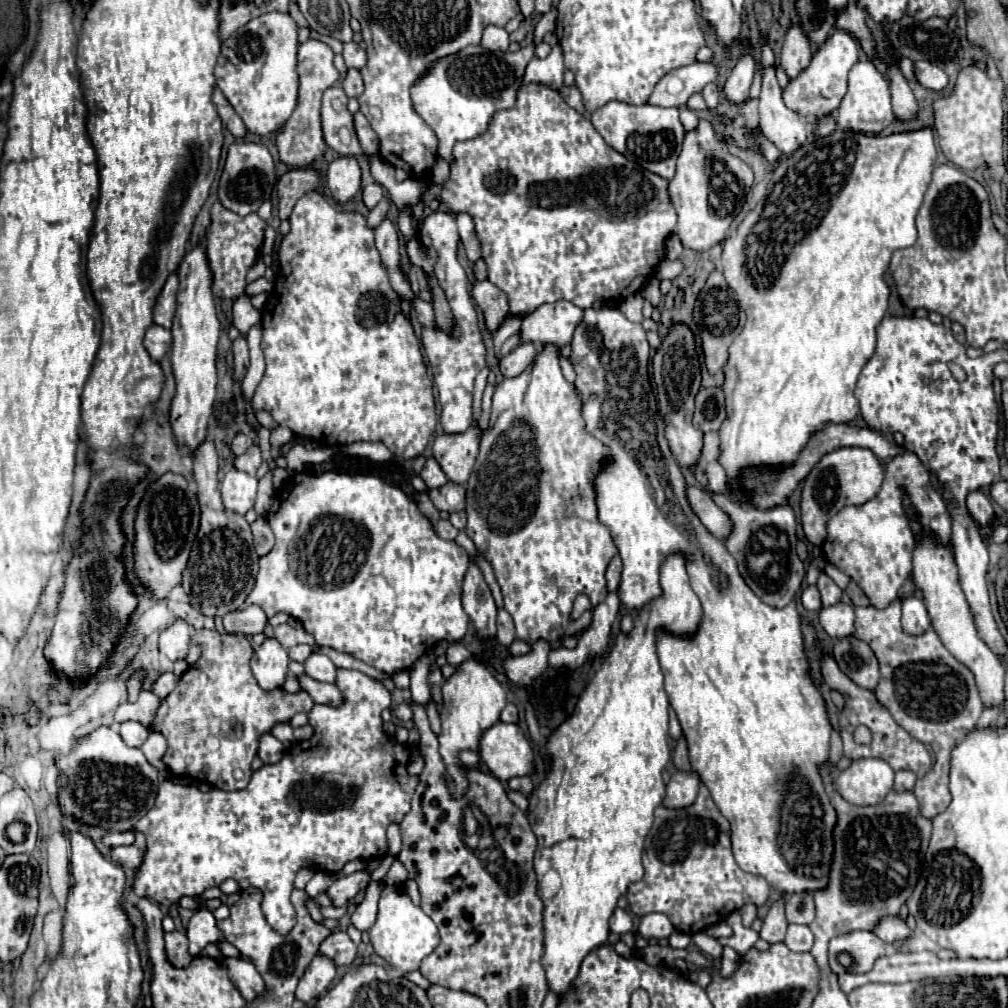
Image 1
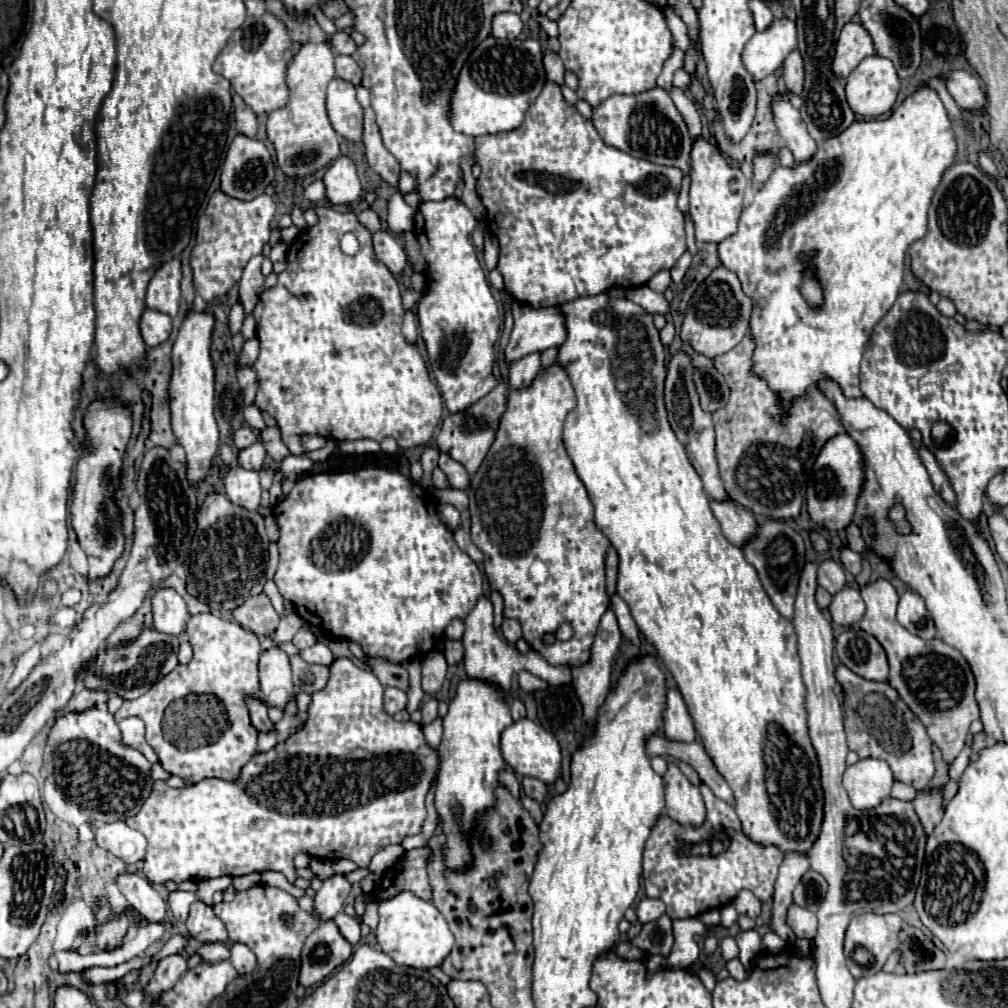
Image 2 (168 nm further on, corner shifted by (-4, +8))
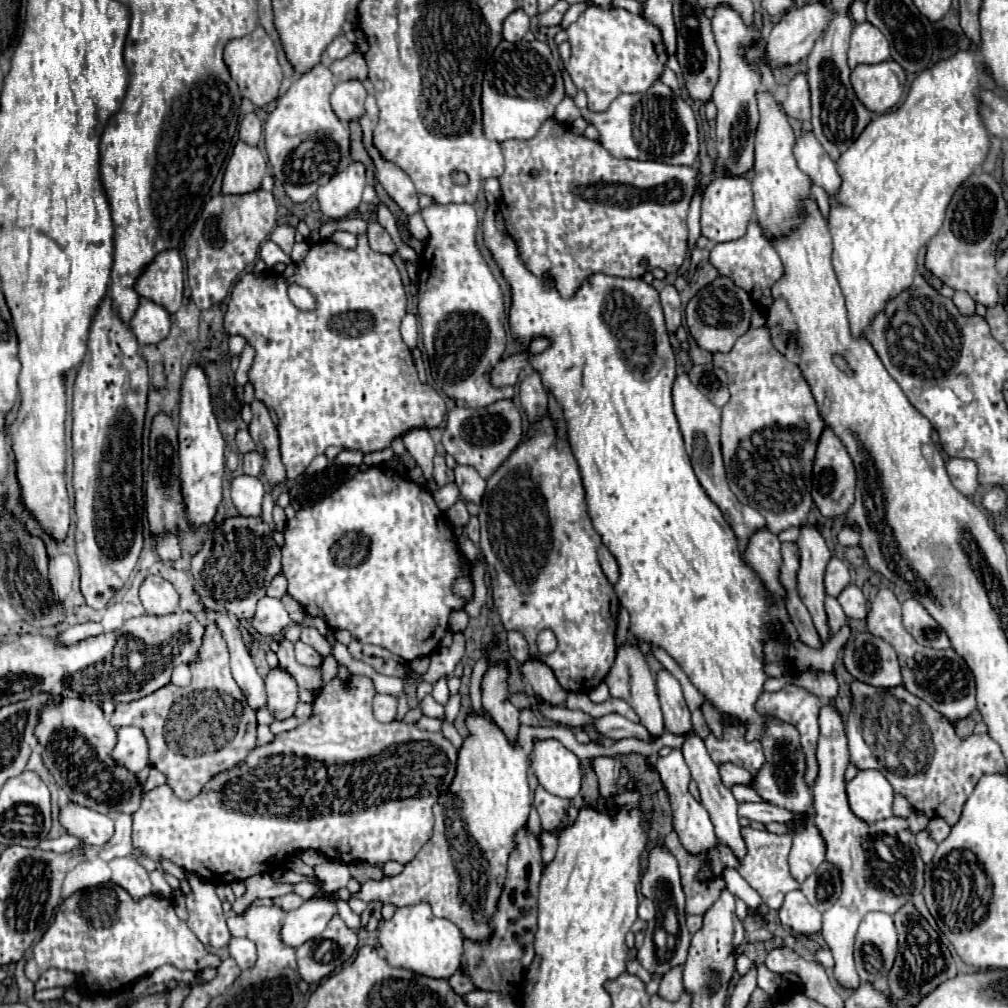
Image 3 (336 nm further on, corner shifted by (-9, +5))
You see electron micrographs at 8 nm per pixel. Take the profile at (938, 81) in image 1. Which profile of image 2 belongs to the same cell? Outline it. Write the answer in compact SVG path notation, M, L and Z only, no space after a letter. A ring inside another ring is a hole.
M954 70L948 72L946 78L946 88L952 94L952 98L956 100L956 104L962 110L968 112L984 112L986 108L986 94L980 88L980 80L974 74L962 72L962 70Z

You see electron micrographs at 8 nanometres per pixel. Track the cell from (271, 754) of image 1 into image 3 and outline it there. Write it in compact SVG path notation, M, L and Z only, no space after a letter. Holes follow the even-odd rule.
M213 611L207 613L209 621L217 623L227 645L231 651L231 671L233 671L233 679L237 681L237 685L241 687L249 707L253 711L261 711L267 709L265 703L265 687L263 687L263 677L257 673L257 667L249 655L247 645L243 643L241 631L237 629L237 625L229 619L229 615L225 611Z

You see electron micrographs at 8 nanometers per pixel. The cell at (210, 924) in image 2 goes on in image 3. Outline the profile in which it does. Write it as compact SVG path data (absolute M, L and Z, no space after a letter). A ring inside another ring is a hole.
M189 875L191 895L187 895L187 911L189 929L197 935L197 939L205 947L225 947L231 939L231 933L225 925L225 915L221 909L221 901L215 893L215 885L203 881L197 875Z

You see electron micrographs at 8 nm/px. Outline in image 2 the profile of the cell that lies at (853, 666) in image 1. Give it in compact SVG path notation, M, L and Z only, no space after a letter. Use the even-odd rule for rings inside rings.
M858 626L848 628L836 638L836 654L840 662L866 680L888 680L888 660L882 644Z

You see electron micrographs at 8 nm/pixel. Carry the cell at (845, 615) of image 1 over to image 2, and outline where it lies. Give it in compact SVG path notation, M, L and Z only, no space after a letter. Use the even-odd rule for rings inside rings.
M844 586L838 594L834 594L830 604L832 620L840 626L852 626L864 616L864 600L858 588Z

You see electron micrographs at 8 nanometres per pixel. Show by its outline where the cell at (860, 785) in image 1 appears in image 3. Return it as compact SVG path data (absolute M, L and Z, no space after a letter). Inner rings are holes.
M859 771L855 779L847 783L847 797L851 811L867 823L893 815L893 787L885 775L881 775L881 771Z

